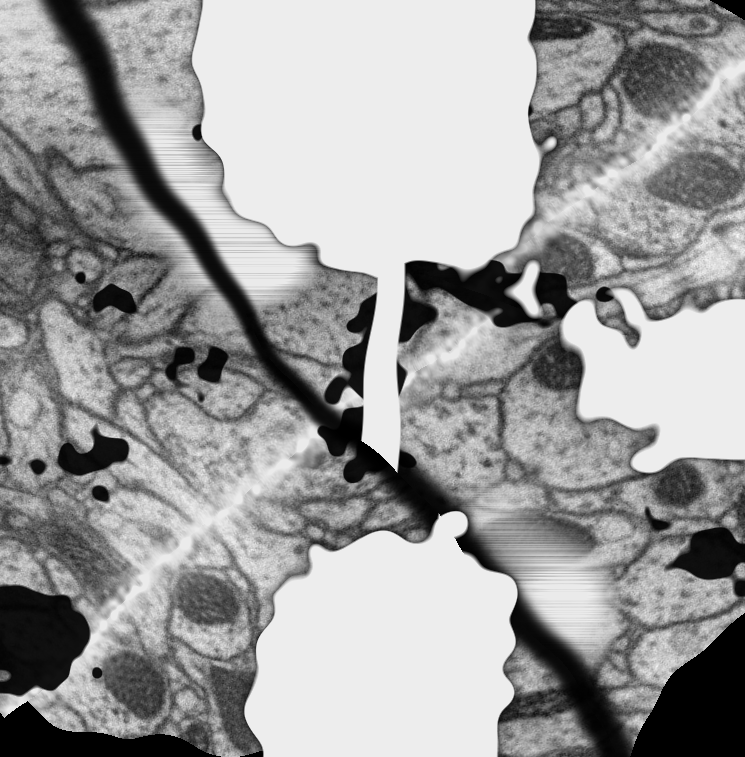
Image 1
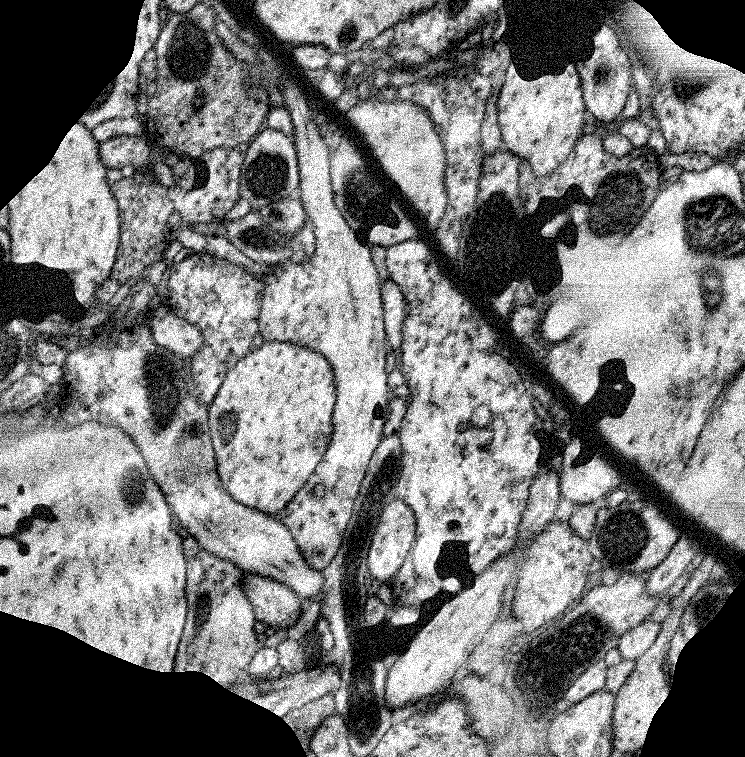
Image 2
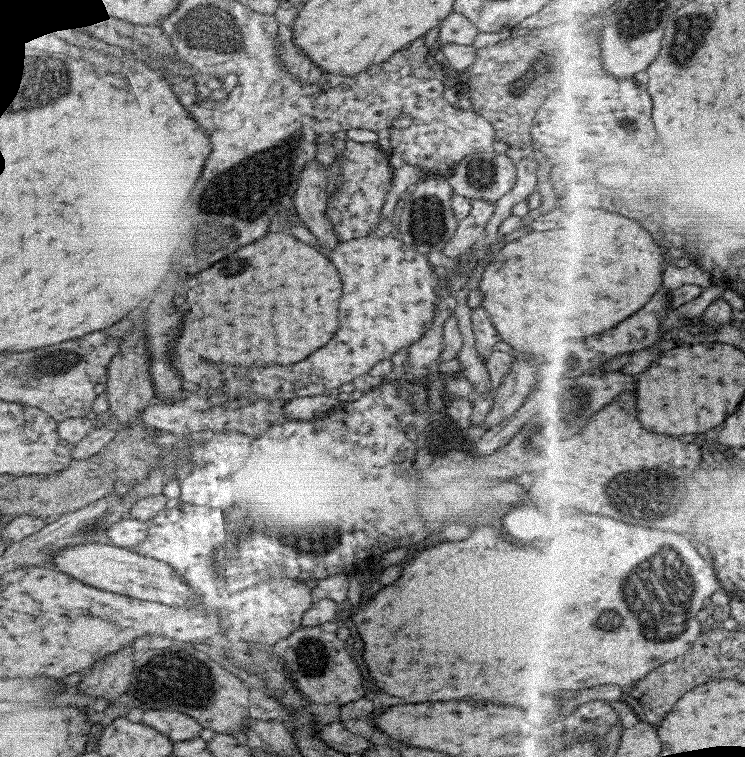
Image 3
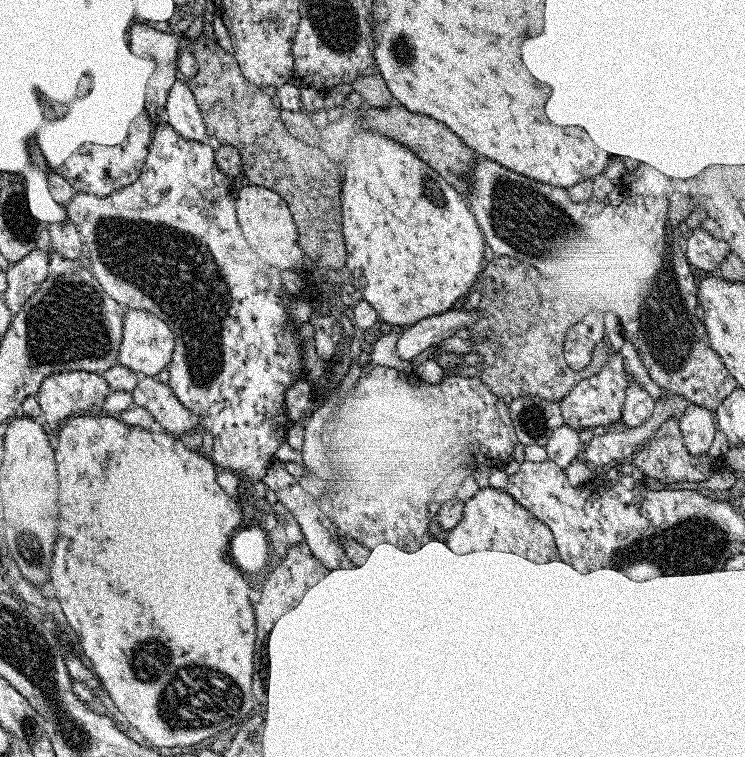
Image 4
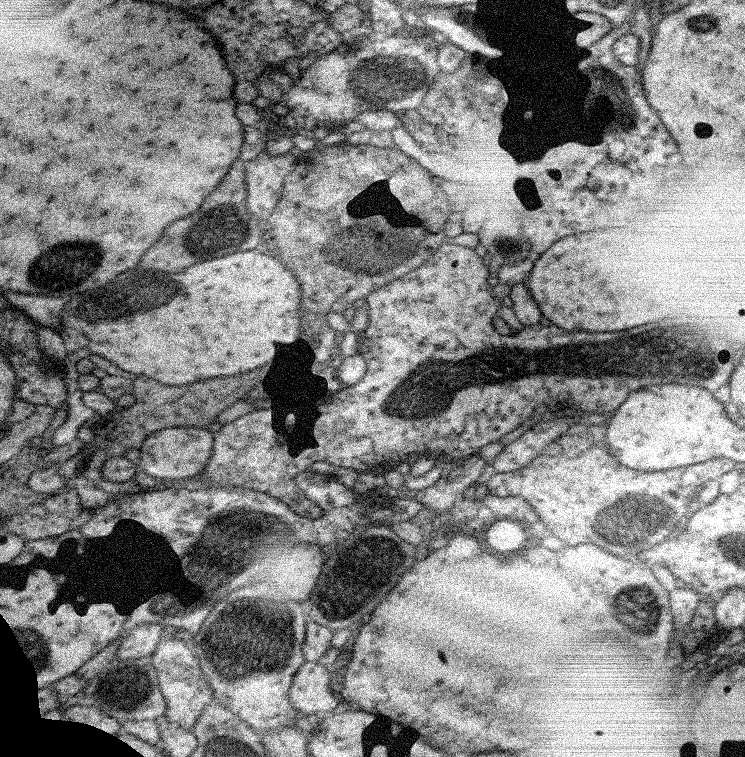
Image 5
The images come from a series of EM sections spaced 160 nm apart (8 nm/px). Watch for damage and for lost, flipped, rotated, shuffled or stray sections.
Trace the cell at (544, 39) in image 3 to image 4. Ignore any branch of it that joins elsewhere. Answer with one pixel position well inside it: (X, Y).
(665, 458)

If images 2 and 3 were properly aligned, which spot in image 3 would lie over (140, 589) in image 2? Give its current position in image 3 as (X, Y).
(76, 289)

